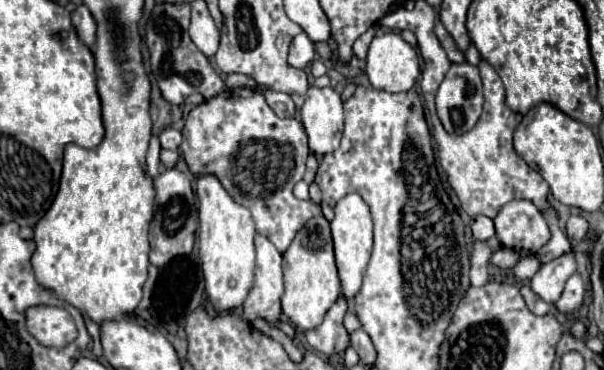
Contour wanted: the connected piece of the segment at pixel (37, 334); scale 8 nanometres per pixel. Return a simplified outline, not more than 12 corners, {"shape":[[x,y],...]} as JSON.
{"shape":[[64,307],[26,309],[26,331],[44,347],[78,337]]}

